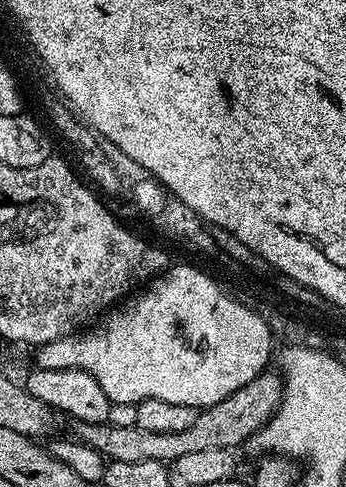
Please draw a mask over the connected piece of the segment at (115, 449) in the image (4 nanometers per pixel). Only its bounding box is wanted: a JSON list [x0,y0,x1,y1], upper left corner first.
[73,371,283,463]

